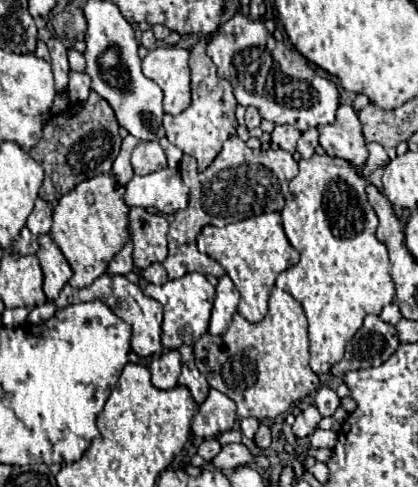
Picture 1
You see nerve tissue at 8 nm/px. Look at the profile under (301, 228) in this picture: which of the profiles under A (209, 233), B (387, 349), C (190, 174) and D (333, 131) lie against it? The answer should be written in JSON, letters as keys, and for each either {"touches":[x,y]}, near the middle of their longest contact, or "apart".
{"A":{"touches":[290,245]},"B":{"touches":[352,337]},"C":{"touches":[297,170]},"D":{"touches":[350,161]}}

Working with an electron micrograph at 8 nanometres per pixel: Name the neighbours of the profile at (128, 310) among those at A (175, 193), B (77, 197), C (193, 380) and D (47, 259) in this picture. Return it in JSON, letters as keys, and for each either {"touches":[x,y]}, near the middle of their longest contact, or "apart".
{"A":"apart","B":{"touches":[85,285]},"C":"apart","D":{"touches":[60,292]}}

